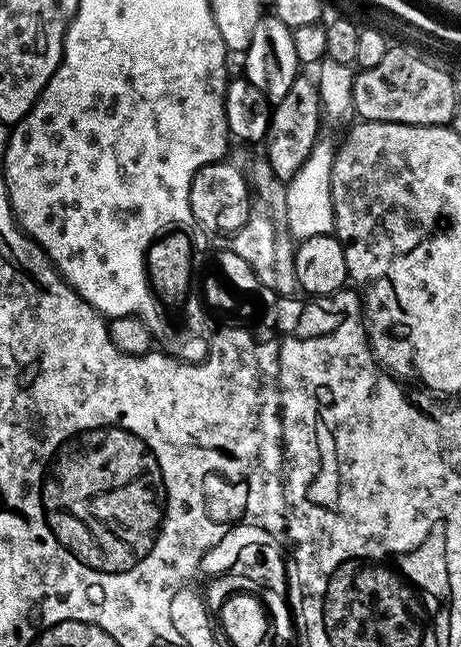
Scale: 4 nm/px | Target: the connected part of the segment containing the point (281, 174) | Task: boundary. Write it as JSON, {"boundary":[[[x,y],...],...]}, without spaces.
{"boundary":[[[298,74],[294,78],[290,91],[275,101],[270,126],[262,141],[263,155],[270,162],[270,170],[274,170],[277,181],[287,182],[302,170],[306,158],[314,150],[317,140],[321,139],[320,124],[322,125],[322,109],[320,103],[319,86],[310,75]]]}

